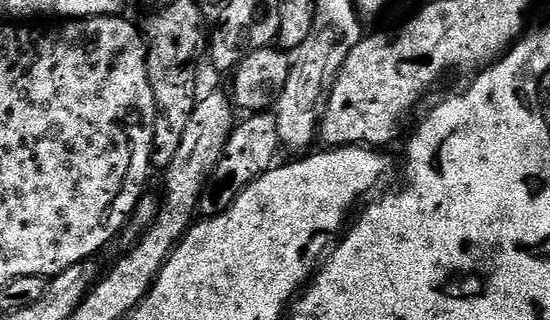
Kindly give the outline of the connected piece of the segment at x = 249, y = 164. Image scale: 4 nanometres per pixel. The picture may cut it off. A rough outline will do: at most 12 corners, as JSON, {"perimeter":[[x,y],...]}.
{"perimeter":[[270,113],[230,134],[198,210],[226,211],[279,162],[282,138]]}

